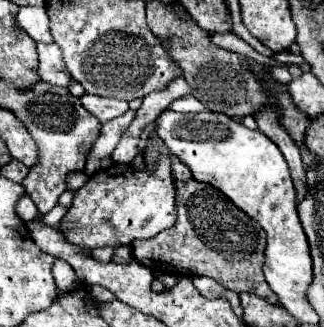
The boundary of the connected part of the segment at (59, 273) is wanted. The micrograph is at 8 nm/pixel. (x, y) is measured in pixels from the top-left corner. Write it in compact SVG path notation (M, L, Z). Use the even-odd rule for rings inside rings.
M59 259L59 261L55 263L53 277L55 277L55 283L57 283L57 287L59 287L59 289L63 289L63 291L67 291L67 289L73 289L73 287L79 283L79 279L75 277L75 271L73 271L73 267L71 267L67 261L63 261L63 259Z

